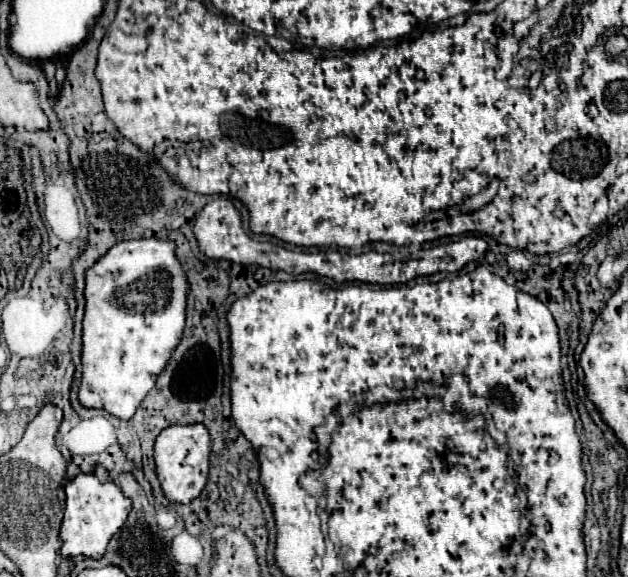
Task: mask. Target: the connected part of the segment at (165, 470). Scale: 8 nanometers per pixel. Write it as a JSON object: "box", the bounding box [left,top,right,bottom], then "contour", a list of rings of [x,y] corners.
{"box":[155,424,211,504],"contour":[[[175,424],[165,428],[155,440],[155,466],[161,488],[171,502],[187,504],[195,500],[209,480],[209,456],[211,456],[211,436],[203,424]]]}

